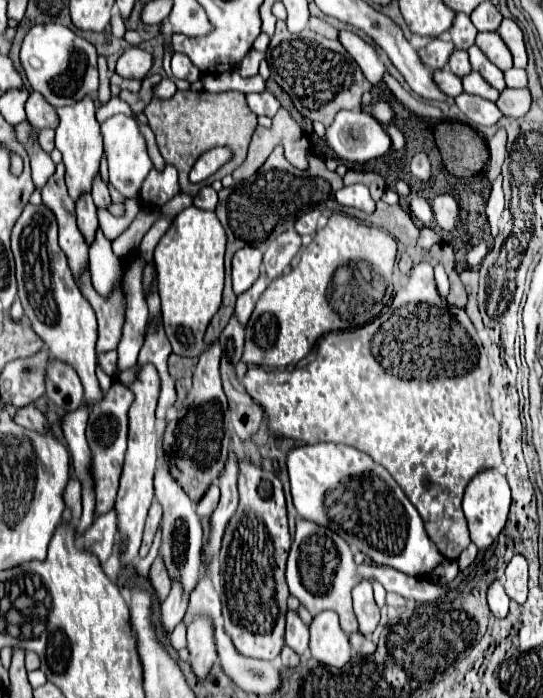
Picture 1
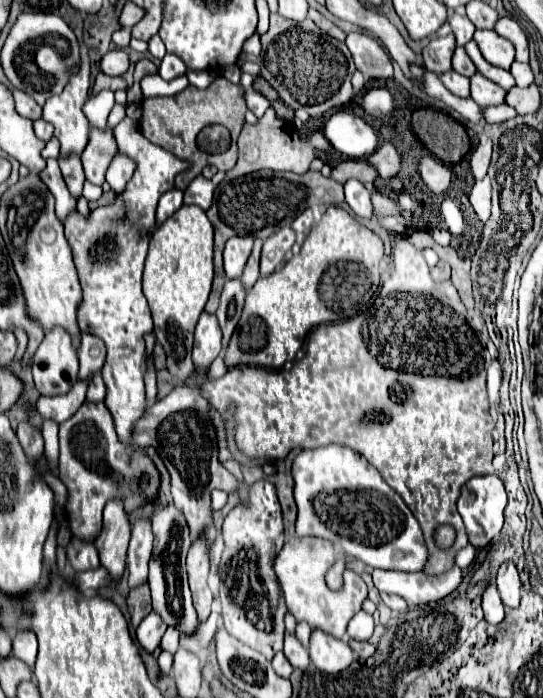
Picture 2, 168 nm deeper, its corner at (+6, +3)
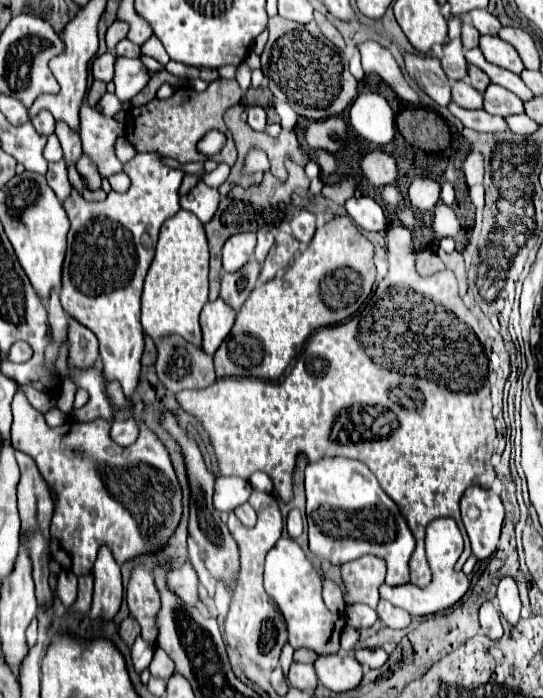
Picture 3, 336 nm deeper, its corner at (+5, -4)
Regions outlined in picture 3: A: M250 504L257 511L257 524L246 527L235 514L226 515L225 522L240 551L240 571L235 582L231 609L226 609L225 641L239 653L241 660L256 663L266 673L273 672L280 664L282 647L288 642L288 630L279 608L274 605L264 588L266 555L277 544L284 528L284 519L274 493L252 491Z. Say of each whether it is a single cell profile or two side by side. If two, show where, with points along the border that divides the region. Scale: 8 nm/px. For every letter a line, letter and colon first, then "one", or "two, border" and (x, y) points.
A: one

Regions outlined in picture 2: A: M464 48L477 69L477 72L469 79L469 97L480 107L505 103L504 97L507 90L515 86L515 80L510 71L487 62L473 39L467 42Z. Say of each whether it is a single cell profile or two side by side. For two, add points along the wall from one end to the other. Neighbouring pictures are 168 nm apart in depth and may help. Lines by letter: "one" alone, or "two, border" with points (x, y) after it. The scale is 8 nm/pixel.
A: two, border (477, 72), (498, 83), (506, 91)

